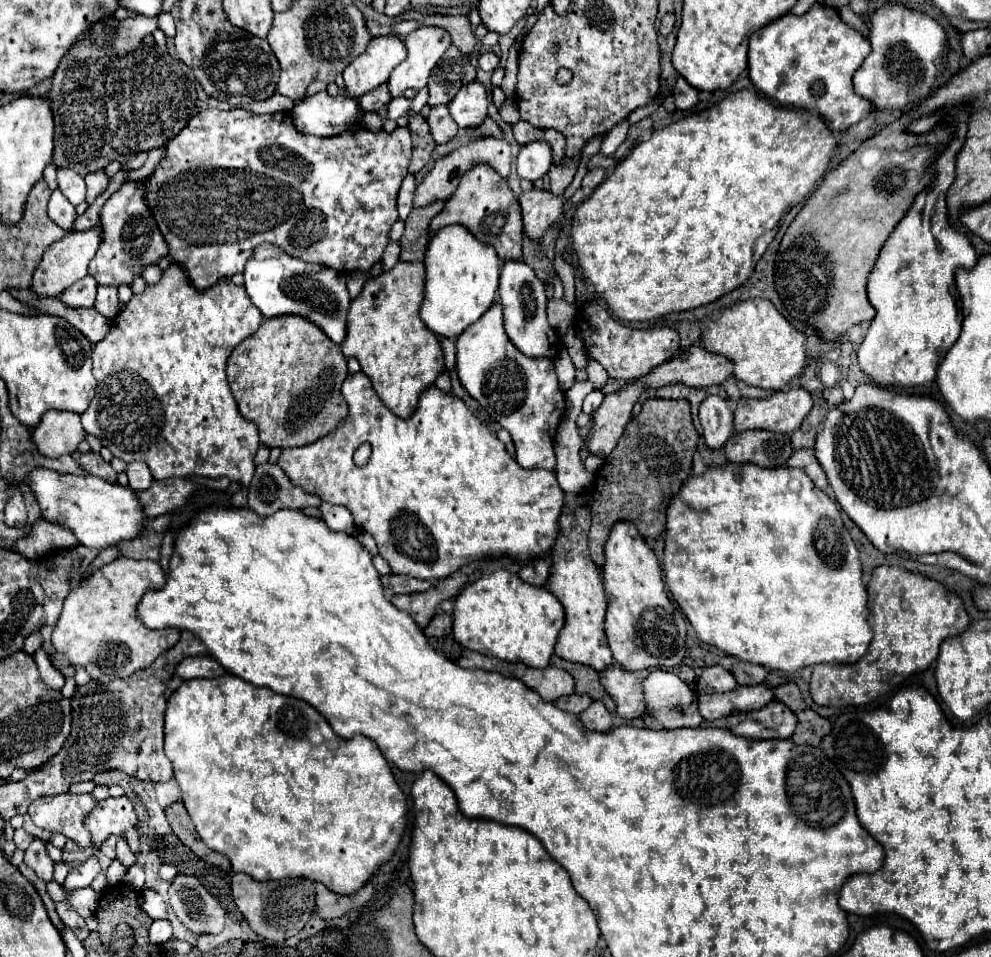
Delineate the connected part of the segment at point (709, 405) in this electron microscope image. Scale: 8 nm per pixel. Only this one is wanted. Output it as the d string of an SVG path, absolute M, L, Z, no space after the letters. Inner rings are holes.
M710 396L700 404L700 424L704 432L704 442L708 448L718 450L724 448L728 438L734 434L732 426L732 412L728 410L728 404L720 396Z

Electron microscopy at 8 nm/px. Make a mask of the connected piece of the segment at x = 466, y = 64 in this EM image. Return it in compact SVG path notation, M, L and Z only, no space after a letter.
M450 46L430 74L428 106L432 108L432 106L440 106L440 104L448 104L456 96L460 86L464 86L472 80L476 80L474 66L470 64L470 60L466 56L462 56L458 52L456 46Z

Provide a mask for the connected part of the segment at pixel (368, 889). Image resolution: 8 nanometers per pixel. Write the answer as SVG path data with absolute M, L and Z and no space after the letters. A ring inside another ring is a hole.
M368 882L360 892L352 894L352 896L338 896L338 894L330 892L324 884L316 884L316 908L318 908L320 918L324 918L324 920L342 918L346 912L366 904L372 898L372 894L374 894L372 882Z

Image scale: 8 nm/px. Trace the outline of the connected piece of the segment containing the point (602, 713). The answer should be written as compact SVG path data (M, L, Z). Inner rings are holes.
M592 702L586 712L580 714L580 722L584 724L586 730L596 730L596 732L608 732L612 726L612 716L604 708L602 702Z

